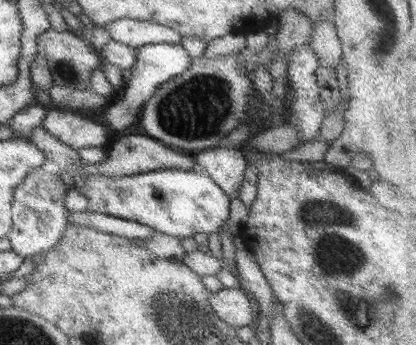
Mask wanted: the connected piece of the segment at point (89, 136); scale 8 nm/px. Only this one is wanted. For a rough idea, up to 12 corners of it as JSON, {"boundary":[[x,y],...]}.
{"boundary":[[55,107],[42,126],[78,150],[102,147],[108,127]]}

